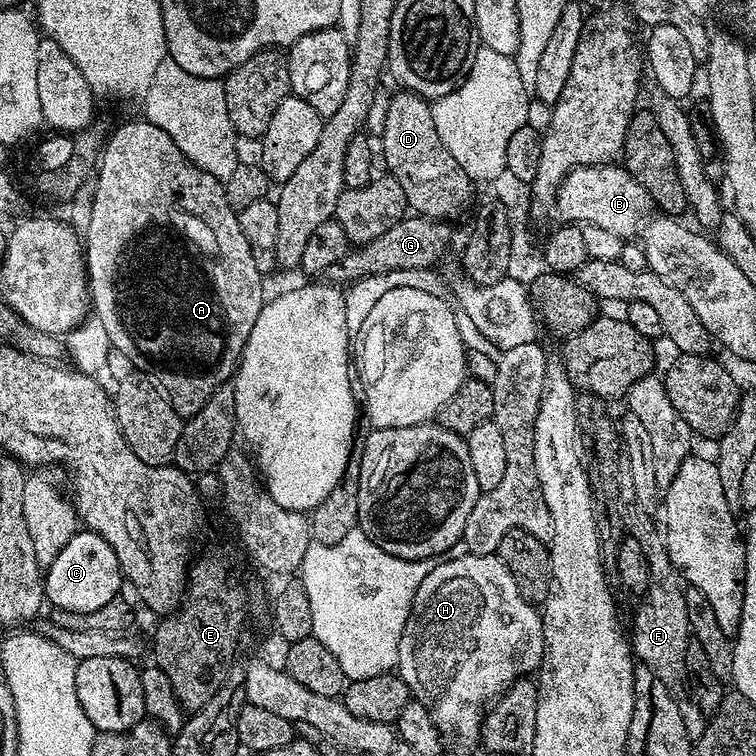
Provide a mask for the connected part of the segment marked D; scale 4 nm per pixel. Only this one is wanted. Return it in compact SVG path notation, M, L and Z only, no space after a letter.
M397 91L396 97L388 100L384 129L378 133L380 148L384 151L387 175L393 176L406 194L409 209L417 217L452 222L468 208L472 200L473 177L462 167L458 158L446 150L438 130L434 126L432 106L417 92Z

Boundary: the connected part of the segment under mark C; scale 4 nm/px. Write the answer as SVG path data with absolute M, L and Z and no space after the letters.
M78 530L66 546L58 553L58 558L50 562L43 573L44 595L53 609L61 608L78 614L90 614L110 602L110 598L121 595L122 573L118 554L97 532Z

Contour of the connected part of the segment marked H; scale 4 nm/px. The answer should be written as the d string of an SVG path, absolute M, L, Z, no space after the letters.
M453 555L448 558L453 558L453 560L445 559L443 562L437 563L436 568L430 570L430 574L426 574L426 578L422 578L422 586L418 586L418 590L414 594L412 609L408 611L408 621L402 630L402 638L398 642L398 654L400 655L398 674L406 682L408 689L414 694L415 700L426 705L428 713L431 714L432 720L441 733L448 734L448 732L452 732L453 738L458 743L473 743L475 745L480 738L482 717L489 705L495 701L496 697L502 695L515 680L535 673L539 669L541 662L544 661L544 618L541 609L537 605L528 604L526 598L522 598L522 594L518 594L518 582L514 582L510 570L506 570L506 566L500 560L499 555L463 555Z

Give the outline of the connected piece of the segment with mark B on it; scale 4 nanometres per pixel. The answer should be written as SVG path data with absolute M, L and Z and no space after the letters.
M609 162L603 166L574 169L556 192L555 215L560 215L561 221L575 222L580 226L602 226L602 230L610 230L610 234L618 234L622 238L635 237L632 235L635 232L637 235L638 229L649 219L654 205L650 194L646 194L628 169L616 166Z

